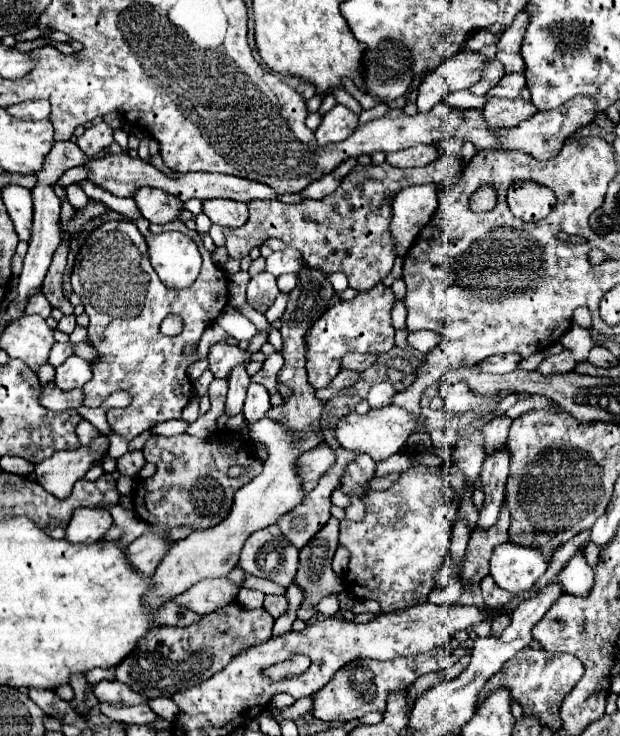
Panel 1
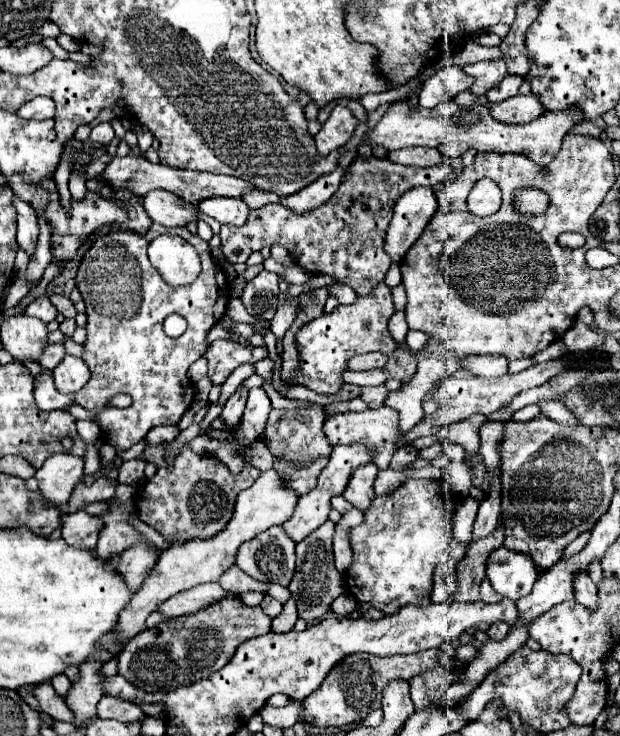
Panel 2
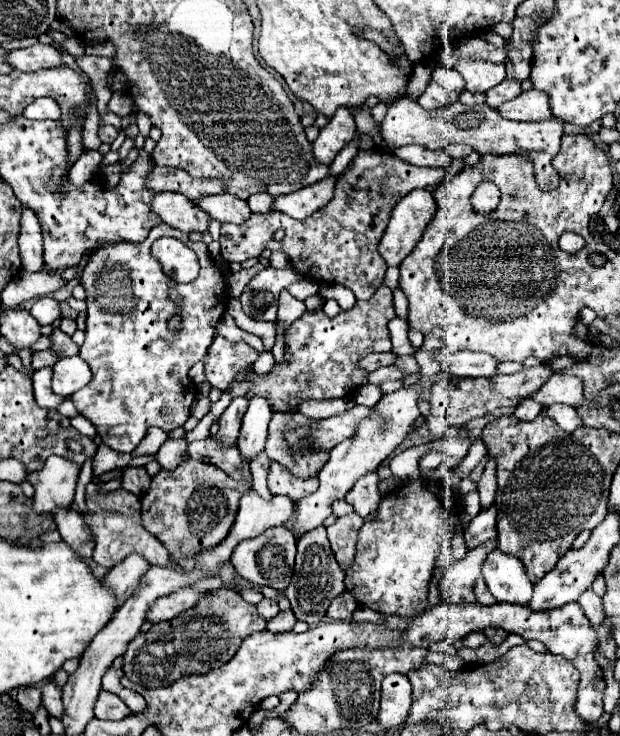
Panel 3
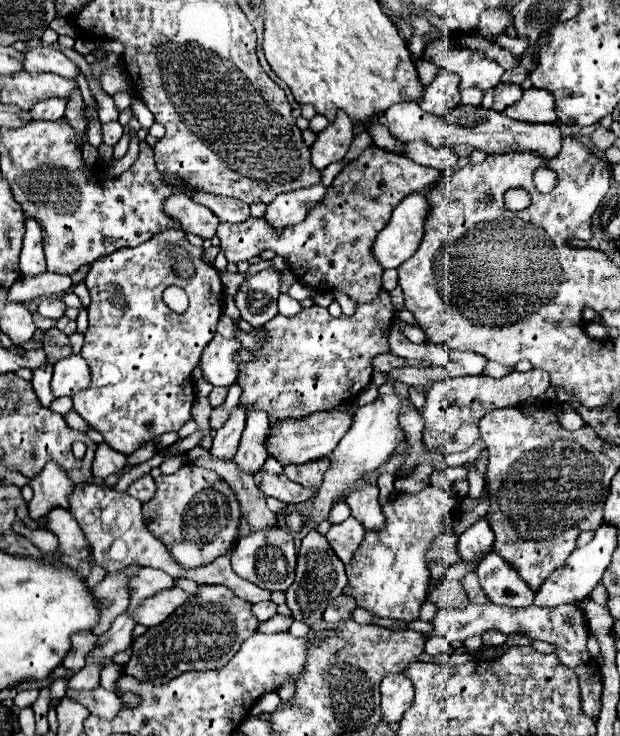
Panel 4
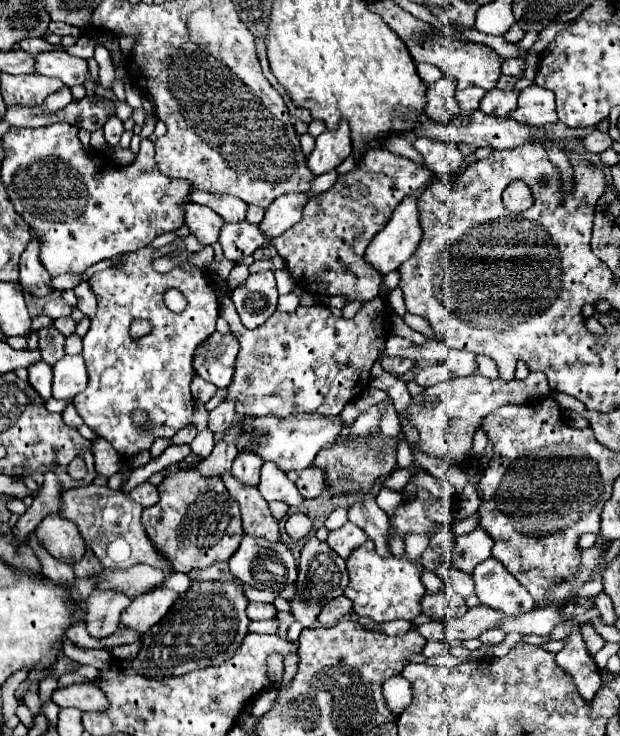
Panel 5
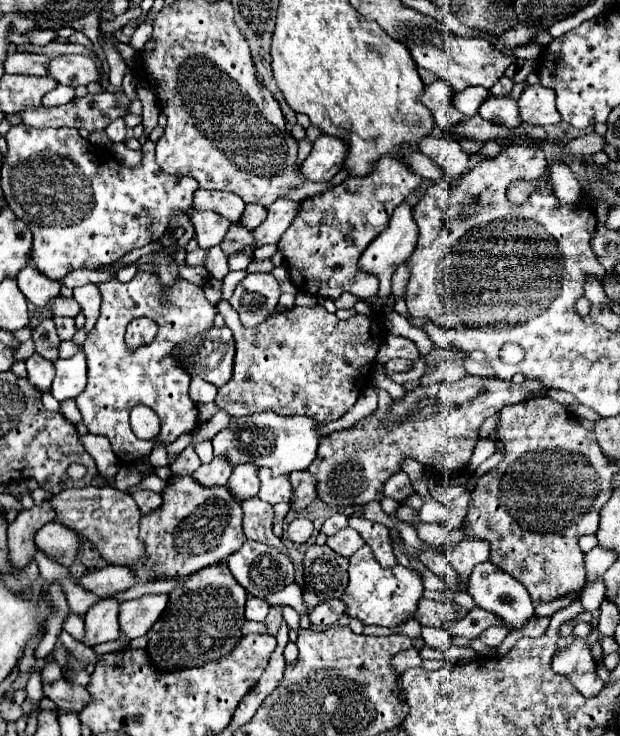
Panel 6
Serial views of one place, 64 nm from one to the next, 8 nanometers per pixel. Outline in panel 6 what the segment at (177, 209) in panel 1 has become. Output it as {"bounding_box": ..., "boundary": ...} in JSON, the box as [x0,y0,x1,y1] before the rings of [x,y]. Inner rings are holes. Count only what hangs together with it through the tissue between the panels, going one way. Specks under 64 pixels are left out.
{"bounding_box":[192,212,232,250],"boundary":[[[192,212],[192,224],[196,230],[198,246],[208,250],[212,246],[218,246],[220,240],[224,240],[224,232],[232,226],[232,222],[216,212]]]}

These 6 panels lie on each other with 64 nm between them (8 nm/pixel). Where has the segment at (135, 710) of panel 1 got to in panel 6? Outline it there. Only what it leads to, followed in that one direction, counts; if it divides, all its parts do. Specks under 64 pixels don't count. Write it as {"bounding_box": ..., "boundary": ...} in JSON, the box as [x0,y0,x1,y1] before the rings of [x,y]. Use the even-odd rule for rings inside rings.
{"bounding_box":[42,680,90,712],"boundary":[[[66,680],[42,684],[42,690],[44,690],[44,696],[48,696],[62,712],[68,712],[68,710],[80,712],[84,708],[84,704],[90,702],[90,696],[84,686],[72,686]]]}

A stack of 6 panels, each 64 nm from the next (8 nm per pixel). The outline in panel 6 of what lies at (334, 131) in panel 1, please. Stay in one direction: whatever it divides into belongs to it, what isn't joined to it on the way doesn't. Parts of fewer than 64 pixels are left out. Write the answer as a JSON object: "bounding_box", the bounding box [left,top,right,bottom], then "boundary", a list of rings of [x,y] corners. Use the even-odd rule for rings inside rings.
{"bounding_box":[300,136,346,182],"boundary":[[[320,136],[304,160],[300,172],[310,182],[328,182],[346,158],[346,142],[336,136]]]}

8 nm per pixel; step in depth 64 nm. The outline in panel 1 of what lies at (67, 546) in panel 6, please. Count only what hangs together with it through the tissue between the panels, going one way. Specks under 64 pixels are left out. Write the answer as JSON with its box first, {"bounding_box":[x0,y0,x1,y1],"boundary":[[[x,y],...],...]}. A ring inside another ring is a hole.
{"bounding_box":[66,508,112,544],"boundary":[[[78,508],[66,528],[66,540],[72,544],[94,544],[112,526],[112,516],[106,510]]]}

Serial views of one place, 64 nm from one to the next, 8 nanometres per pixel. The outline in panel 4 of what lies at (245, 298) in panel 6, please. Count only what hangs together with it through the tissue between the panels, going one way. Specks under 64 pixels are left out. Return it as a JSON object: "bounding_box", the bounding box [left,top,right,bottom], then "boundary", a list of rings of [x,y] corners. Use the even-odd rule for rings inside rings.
{"bounding_box":[234,268,280,328],"boundary":[[[274,268],[262,270],[240,284],[234,302],[242,320],[258,328],[278,314],[276,300],[280,296],[280,276]]]}

